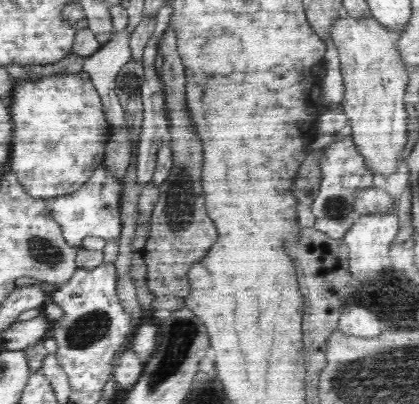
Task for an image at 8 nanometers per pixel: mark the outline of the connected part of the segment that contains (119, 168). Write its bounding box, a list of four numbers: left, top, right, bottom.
[102,124,133,180]

